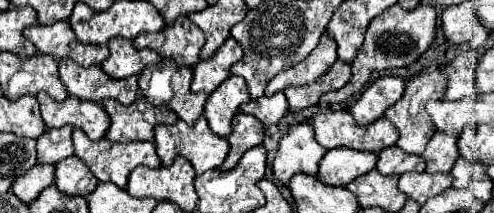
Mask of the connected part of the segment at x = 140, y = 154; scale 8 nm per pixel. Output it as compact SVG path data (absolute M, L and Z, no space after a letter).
M74 129L72 133L72 143L74 143L74 153L76 157L80 157L88 169L96 175L98 181L112 181L116 183L120 189L126 189L126 181L128 175L134 167L138 165L146 165L146 167L160 167L160 157L156 155L156 145L152 141L146 143L112 143L108 139L98 139L92 141L86 137L84 131Z

